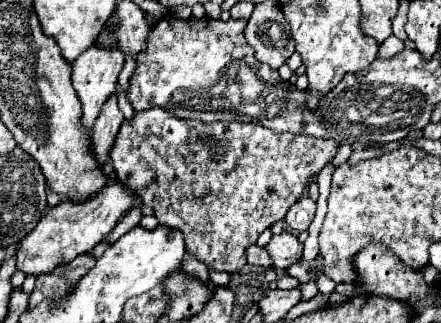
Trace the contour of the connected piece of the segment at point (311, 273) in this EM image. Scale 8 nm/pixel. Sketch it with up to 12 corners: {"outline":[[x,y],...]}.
{"outline":[[298,261],[287,269],[290,276],[300,283],[313,280],[315,269],[309,269]]}

